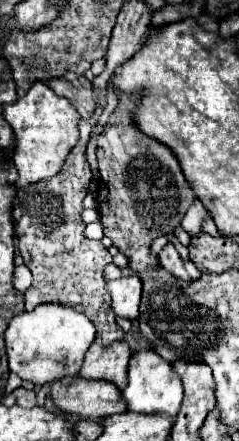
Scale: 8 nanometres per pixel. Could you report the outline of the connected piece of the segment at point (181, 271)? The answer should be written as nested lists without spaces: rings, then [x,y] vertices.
[[[169,242],[169,244],[159,252],[157,258],[159,258],[161,268],[165,268],[171,276],[181,278],[181,280],[185,280],[185,282],[191,282],[191,278],[189,278],[185,266],[183,266],[183,260],[181,260],[179,252],[177,252],[177,248],[175,248],[171,242]]]

